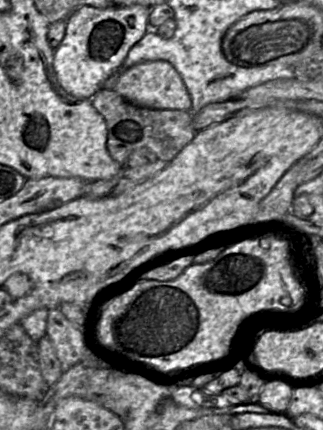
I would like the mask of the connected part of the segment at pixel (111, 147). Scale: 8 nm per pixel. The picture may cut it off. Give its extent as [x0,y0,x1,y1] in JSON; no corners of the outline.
[91,89,195,166]

